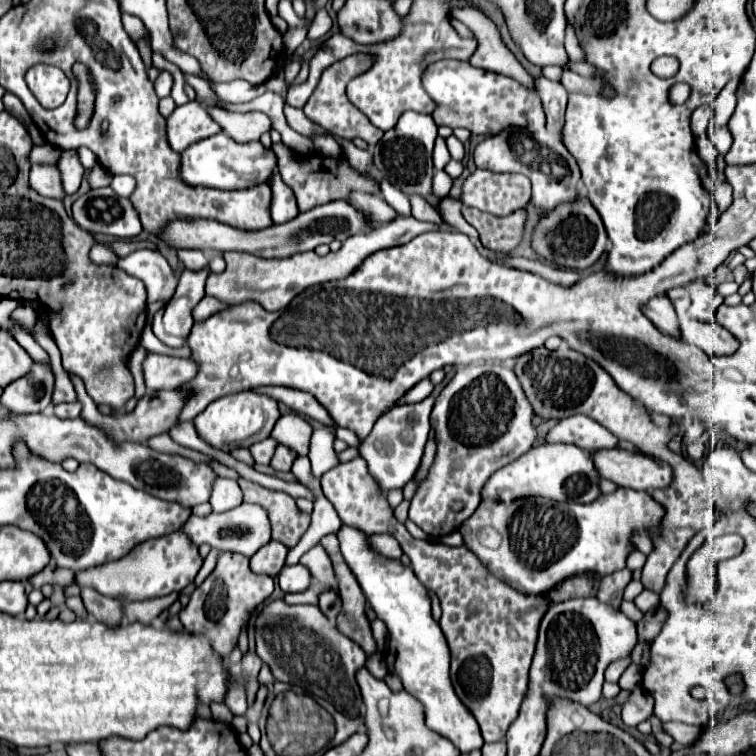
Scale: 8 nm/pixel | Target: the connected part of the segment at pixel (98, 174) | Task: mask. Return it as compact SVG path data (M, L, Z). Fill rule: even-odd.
M96 165L96 167L92 167L92 175L90 175L90 179L88 179L88 183L90 183L90 187L106 187L106 185L110 185L110 181L112 181L112 175L102 167L102 165Z

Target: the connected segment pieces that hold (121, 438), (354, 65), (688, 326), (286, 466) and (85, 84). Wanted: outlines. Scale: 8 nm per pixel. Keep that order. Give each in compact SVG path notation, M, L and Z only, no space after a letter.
M70 375L74 387L76 387L76 393L78 401L82 403L82 413L80 417L102 429L114 443L124 443L124 441L132 441L132 443L146 443L150 437L154 435L160 435L160 433L168 433L172 425L178 423L178 415L180 415L180 409L184 409L186 401L188 401L188 391L182 391L182 389L168 389L168 391L158 391L158 393L152 393L152 395L144 395L142 399L138 399L134 411L126 413L126 411L116 411L116 413L110 413L110 415L102 415L98 411L98 405L92 401L92 397L84 391L84 383L80 377L76 375Z
M354 53L354 55L346 57L346 59L336 61L334 65L330 65L330 67L322 73L322 77L320 77L320 81L314 93L312 93L312 97L310 97L308 103L304 105L303 110L304 113L306 113L306 117L308 117L310 121L314 121L316 125L320 125L322 129L330 131L332 135L338 135L338 137L342 137L342 139L360 137L360 139L368 141L370 145L376 145L376 143L382 139L384 133L382 133L378 127L374 127L374 125L370 123L370 119L368 119L358 107L354 107L354 105L348 101L348 97L346 97L346 85L348 85L348 81L350 81L354 75L360 75L360 73L368 71L368 69L372 67L372 63L374 63L374 57L372 57L372 55L368 55L368 53Z
M682 321L682 339L690 345L704 349L710 357L728 357L736 353L738 341L736 337L726 331L722 325L714 323L698 323L698 321Z
M278 445L278 447L276 447L276 453L274 453L274 457L272 457L270 467L272 467L274 471L284 471L284 473L288 473L296 457L298 457L296 451L292 451L292 449L286 447L286 445Z
M76 63L72 67L72 73L78 79L78 115L74 119L74 125L76 125L76 129L86 129L92 119L92 113L94 113L95 90L92 87L88 69L82 63Z

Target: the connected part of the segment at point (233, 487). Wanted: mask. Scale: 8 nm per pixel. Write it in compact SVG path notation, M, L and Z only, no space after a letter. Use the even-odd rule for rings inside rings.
M216 479L216 485L212 489L210 505L214 513L224 513L226 509L234 509L236 505L242 503L242 491L240 485L232 479Z

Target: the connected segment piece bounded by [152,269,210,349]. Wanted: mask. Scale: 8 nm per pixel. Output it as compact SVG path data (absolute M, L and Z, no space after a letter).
M184 269L174 299L166 303L160 311L156 311L152 319L152 331L166 347L178 349L188 339L190 329L194 325L190 311L204 297L204 283L208 273L208 269Z

